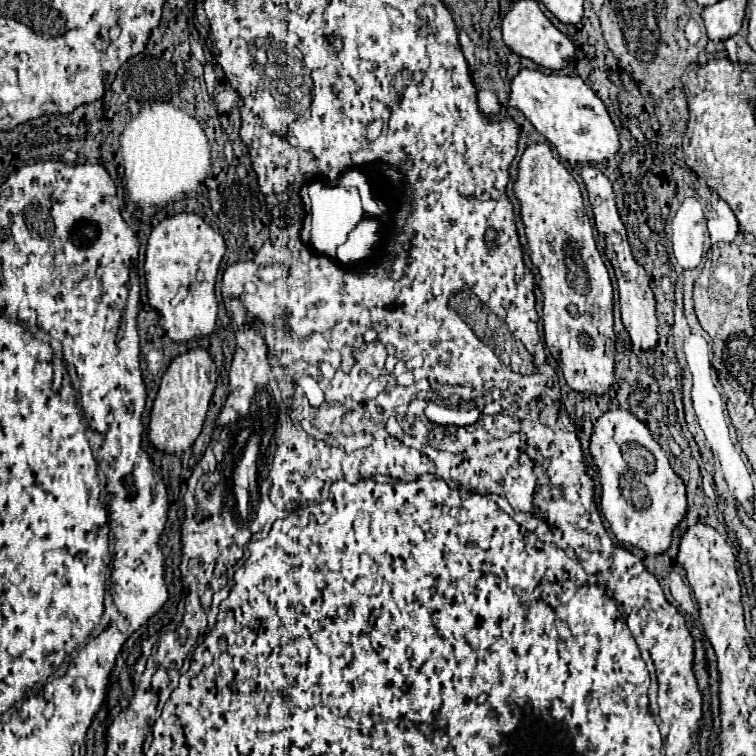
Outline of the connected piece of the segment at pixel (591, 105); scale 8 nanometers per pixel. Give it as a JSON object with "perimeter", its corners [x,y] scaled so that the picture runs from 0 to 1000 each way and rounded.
{"perimeter":[[[689,93],[676,108],[673,140],[687,143],[694,156],[737,196],[739,206],[755,217],[790,217],[816,206],[819,175],[806,156],[795,130],[769,106],[745,98],[718,98],[713,93]]]}

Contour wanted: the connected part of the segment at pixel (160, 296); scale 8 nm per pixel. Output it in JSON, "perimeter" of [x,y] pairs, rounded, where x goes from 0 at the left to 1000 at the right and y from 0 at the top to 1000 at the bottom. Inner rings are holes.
{"perimeter":[[[234,283],[202,302],[194,317],[192,370],[197,405],[213,418],[210,429],[229,452],[250,452],[284,437],[287,397],[284,368],[298,336],[298,317],[261,283]],[[245,381],[242,397],[229,397]]]}

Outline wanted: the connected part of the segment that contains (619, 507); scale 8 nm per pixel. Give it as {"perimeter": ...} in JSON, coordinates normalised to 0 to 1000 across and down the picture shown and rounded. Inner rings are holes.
{"perimeter":[[[821,540],[800,545],[787,558],[787,566],[784,566],[782,603],[784,603],[784,611],[792,622],[792,635],[795,635],[795,648],[798,648],[795,651],[795,672],[798,672],[798,680],[806,690],[806,698],[813,706],[813,712],[827,722],[832,720],[832,722],[840,722],[840,725],[851,728],[853,733],[877,733],[877,730],[882,730],[885,722],[888,722],[888,714],[890,714],[890,701],[898,696],[898,690],[909,680],[906,640],[890,624],[880,598],[864,582],[856,563],[851,558],[845,558],[840,550],[835,550],[832,545],[821,542]],[[856,598],[864,603],[864,614],[843,611],[843,608],[856,606]]]}

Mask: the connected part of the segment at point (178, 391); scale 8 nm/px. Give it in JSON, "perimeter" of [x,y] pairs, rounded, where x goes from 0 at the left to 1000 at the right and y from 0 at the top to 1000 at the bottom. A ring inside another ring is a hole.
{"perimeter":[[[258,460],[231,474],[213,500],[213,511],[200,540],[200,558],[194,574],[197,587],[218,601],[231,603],[239,603],[245,595],[250,595],[269,566],[269,556],[284,516],[284,505],[287,487],[274,463]]]}

